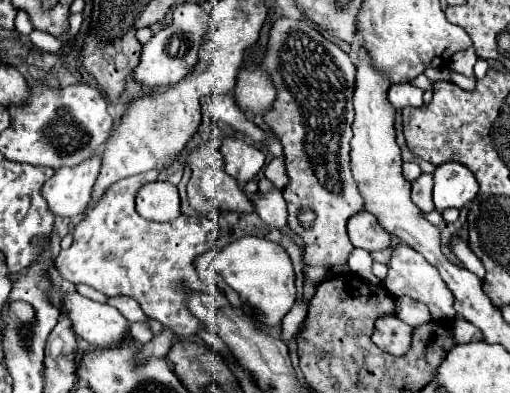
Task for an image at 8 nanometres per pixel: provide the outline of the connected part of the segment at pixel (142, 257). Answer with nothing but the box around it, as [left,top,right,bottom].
[57,173,219,337]

